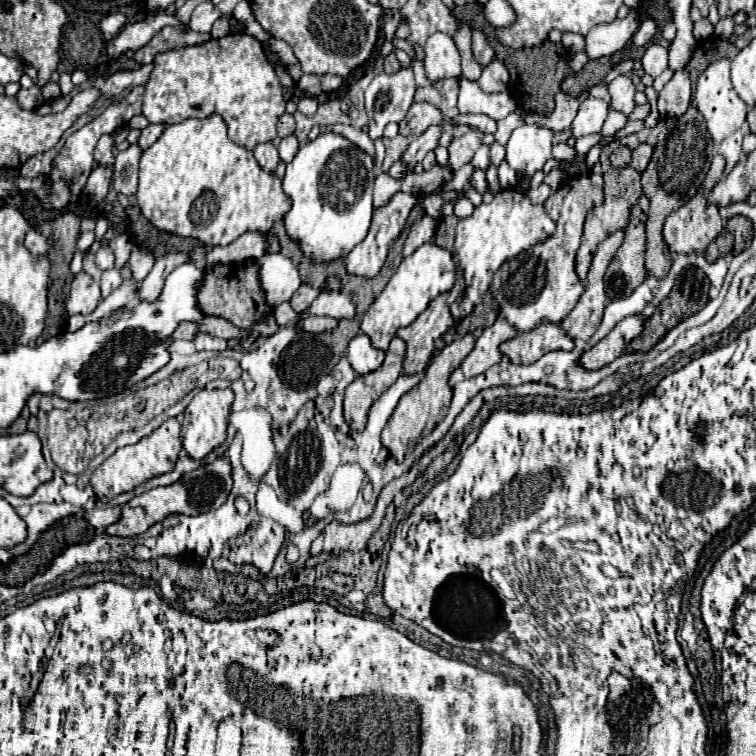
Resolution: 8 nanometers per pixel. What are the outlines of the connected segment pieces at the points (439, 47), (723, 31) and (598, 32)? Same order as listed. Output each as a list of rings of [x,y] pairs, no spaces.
[[[435,32],[425,44],[425,74],[431,80],[451,78],[461,74],[459,52],[449,34]]]
[[[732,17],[721,18],[715,25],[713,35],[718,39],[728,40],[734,31],[735,23]]]
[[[631,10],[629,16],[623,20],[613,20],[601,26],[593,26],[593,30],[585,38],[585,54],[591,60],[597,60],[601,56],[611,56],[627,44],[627,40],[635,34],[637,28],[639,28],[639,18],[635,10]]]

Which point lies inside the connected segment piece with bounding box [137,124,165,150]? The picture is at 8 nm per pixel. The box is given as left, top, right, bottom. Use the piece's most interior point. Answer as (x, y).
(153, 131)

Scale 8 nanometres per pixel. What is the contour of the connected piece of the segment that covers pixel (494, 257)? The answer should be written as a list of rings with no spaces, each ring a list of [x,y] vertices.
[[[507,188],[495,194],[491,204],[481,204],[469,218],[461,218],[457,224],[455,236],[455,252],[459,256],[459,266],[465,278],[465,294],[461,300],[451,304],[451,316],[459,322],[465,318],[473,306],[481,300],[487,292],[493,272],[509,258],[517,256],[519,252],[535,246],[537,242],[549,238],[555,230],[555,222],[547,216],[543,206],[531,204],[525,192],[517,188]]]

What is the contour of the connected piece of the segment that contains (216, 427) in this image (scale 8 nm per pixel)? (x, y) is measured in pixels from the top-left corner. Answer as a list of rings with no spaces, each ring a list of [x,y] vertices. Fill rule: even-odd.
[[[205,388],[189,402],[189,406],[185,410],[185,418],[183,418],[183,448],[193,460],[205,458],[213,448],[223,444],[231,404],[233,404],[233,390],[231,388],[225,388],[225,390]]]

